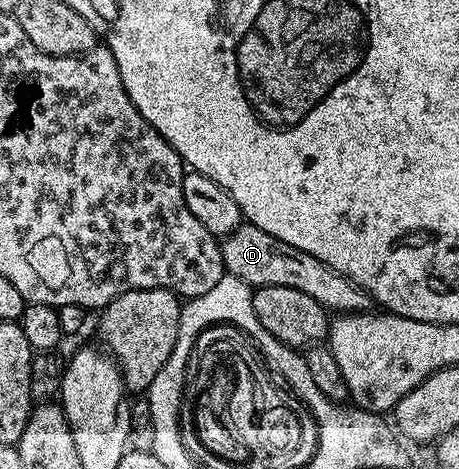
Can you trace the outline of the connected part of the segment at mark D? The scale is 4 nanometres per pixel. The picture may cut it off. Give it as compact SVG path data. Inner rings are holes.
M242 224L230 234L226 234L221 242L221 255L226 271L239 276L239 280L254 288L259 286L295 288L295 292L311 296L311 300L325 307L326 311L336 312L338 315L360 314L370 309L369 295L352 280L344 278L339 272L323 264L323 260L315 260L315 256L310 256L299 248L291 248L291 244L283 244L283 240L263 232L257 226Z

